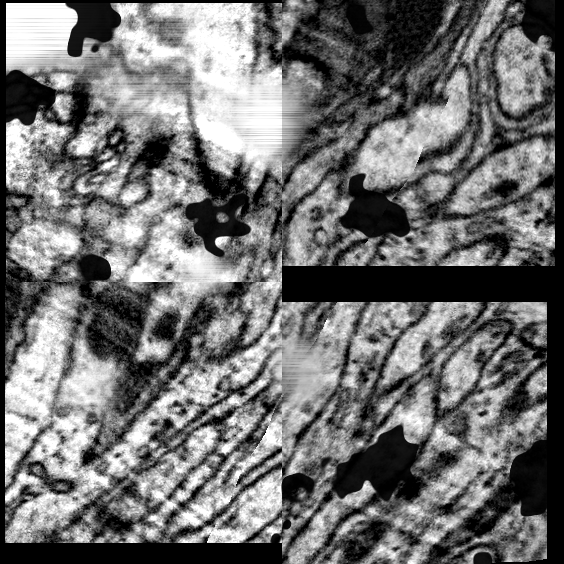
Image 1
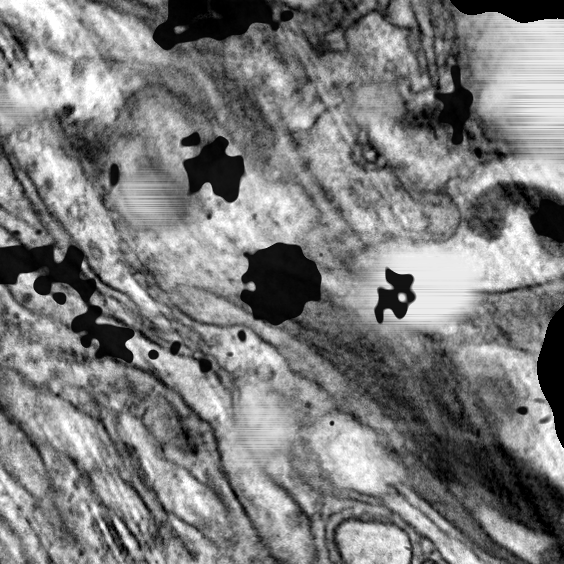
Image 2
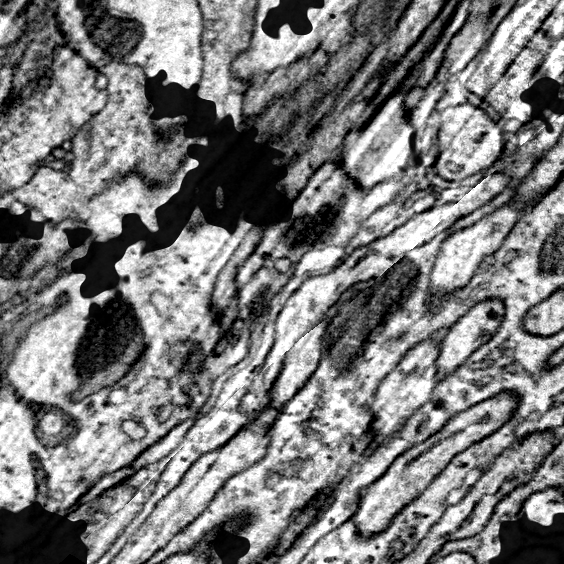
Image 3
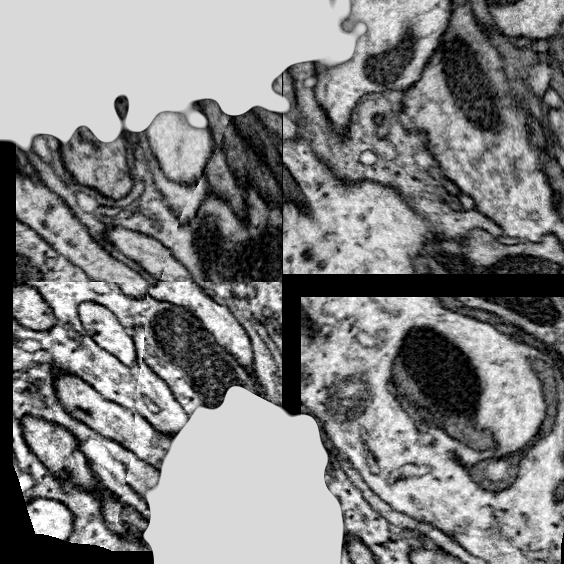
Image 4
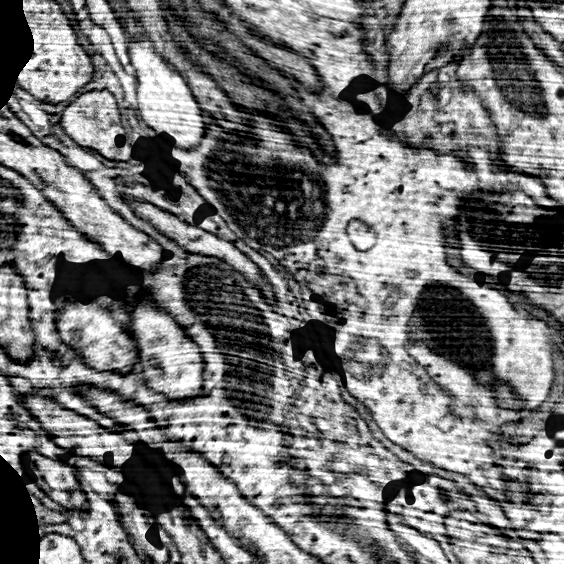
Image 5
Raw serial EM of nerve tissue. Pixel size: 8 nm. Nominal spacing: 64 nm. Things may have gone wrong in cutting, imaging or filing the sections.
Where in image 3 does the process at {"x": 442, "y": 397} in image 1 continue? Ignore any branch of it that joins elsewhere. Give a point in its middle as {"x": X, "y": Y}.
{"x": 476, "y": 329}

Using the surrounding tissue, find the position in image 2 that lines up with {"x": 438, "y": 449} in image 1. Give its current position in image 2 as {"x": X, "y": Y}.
{"x": 40, "y": 464}

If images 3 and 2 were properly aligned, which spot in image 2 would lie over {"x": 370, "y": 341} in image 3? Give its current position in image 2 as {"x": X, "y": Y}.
{"x": 137, "y": 414}

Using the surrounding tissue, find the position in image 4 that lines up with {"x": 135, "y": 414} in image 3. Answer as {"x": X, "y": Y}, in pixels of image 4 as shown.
{"x": 399, "y": 461}

